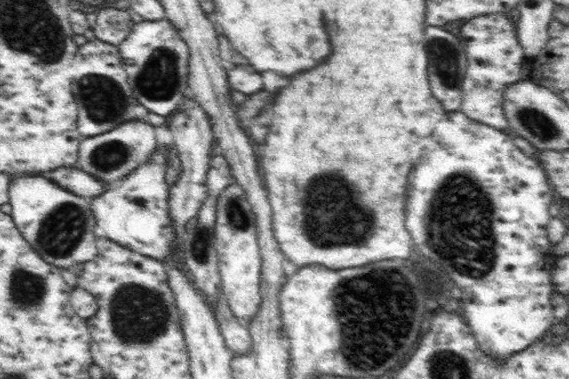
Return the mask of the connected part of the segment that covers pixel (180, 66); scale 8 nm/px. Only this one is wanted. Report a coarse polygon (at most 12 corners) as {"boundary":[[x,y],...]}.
{"boundary":[[169,20],[72,57],[83,138],[186,101],[190,51]]}

